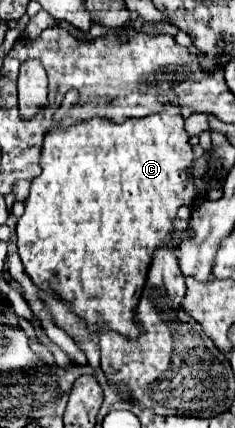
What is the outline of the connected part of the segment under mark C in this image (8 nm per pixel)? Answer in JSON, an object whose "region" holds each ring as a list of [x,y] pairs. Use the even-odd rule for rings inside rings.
{"region":[[[70,90],[66,96],[64,96],[64,102],[62,106],[56,110],[54,114],[54,122],[52,122],[52,128],[48,130],[46,138],[44,138],[44,148],[42,148],[42,158],[40,158],[40,166],[42,166],[42,174],[38,178],[32,180],[32,186],[30,186],[30,196],[26,200],[26,210],[24,214],[18,218],[18,224],[16,224],[16,236],[18,236],[18,254],[22,258],[22,264],[24,264],[24,272],[32,278],[32,282],[42,288],[42,290],[54,290],[62,300],[70,302],[72,304],[72,310],[86,320],[88,328],[90,330],[116,330],[124,336],[130,336],[130,338],[136,338],[138,334],[138,328],[136,328],[136,322],[134,322],[134,306],[138,304],[140,300],[140,294],[142,294],[142,286],[146,282],[146,272],[148,272],[148,266],[150,266],[150,260],[152,260],[152,252],[154,248],[158,248],[162,242],[168,240],[168,236],[172,234],[172,220],[176,216],[176,210],[186,204],[186,202],[192,202],[198,192],[196,192],[196,186],[194,182],[190,180],[190,166],[194,162],[194,154],[192,154],[192,146],[188,144],[188,132],[184,130],[184,118],[180,116],[180,108],[178,106],[164,106],[162,112],[156,112],[148,118],[128,118],[124,120],[122,124],[116,124],[108,118],[90,118],[90,120],[84,120],[84,122],[74,122],[70,124],[68,128],[60,126],[62,120],[68,116],[70,108],[76,104],[76,90]]]}

